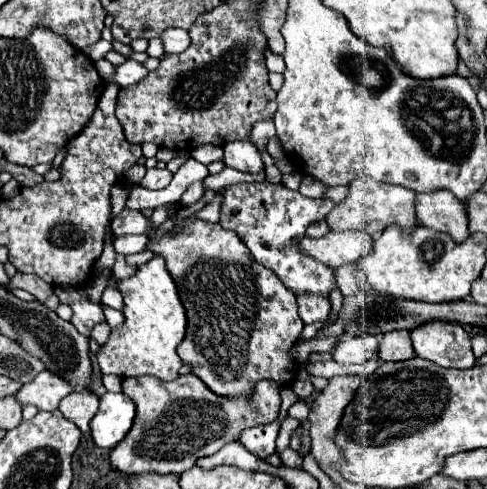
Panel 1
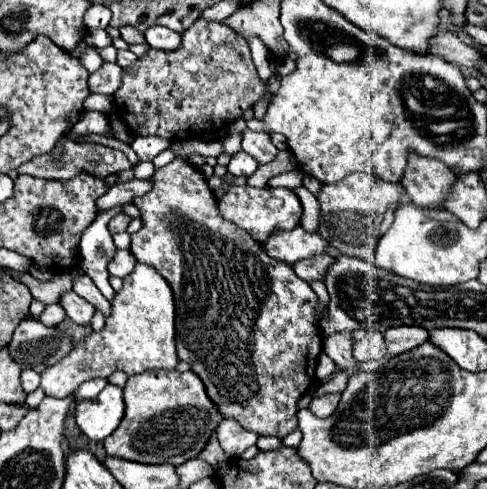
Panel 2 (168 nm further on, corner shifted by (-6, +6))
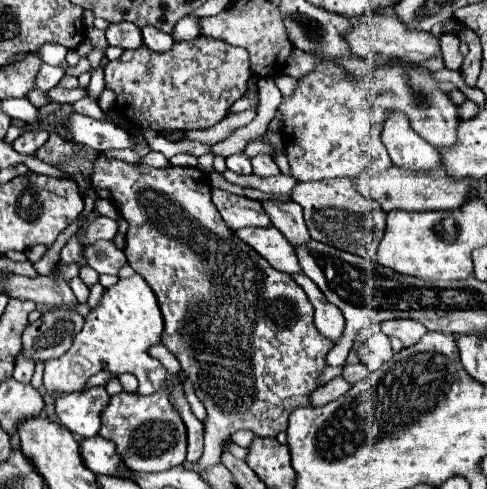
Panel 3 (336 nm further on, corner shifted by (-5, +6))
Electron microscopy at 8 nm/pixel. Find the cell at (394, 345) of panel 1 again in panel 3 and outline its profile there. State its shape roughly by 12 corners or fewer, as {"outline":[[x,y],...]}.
{"outline":[[387,320],[381,330],[405,348],[417,344],[427,328],[417,320]]}

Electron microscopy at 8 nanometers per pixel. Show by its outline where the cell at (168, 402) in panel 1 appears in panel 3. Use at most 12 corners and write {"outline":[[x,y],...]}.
{"outline":[[171,388],[111,396],[99,432],[137,472],[187,458]]}

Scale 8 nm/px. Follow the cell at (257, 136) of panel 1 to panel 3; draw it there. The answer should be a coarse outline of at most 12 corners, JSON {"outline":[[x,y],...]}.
{"outline":[[269,154],[253,156],[253,174],[281,172]]}

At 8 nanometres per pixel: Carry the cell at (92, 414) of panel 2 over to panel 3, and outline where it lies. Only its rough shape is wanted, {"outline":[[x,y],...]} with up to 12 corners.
{"outline":[[103,386],[61,394],[59,422],[73,434],[93,438],[109,404]]}

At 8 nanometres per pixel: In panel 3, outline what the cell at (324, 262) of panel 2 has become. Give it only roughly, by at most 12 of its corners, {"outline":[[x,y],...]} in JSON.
{"outline":[[265,200],[273,226],[297,248],[311,236],[297,202]]}

